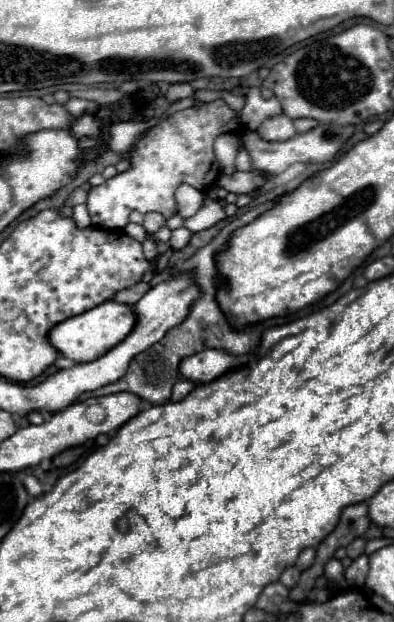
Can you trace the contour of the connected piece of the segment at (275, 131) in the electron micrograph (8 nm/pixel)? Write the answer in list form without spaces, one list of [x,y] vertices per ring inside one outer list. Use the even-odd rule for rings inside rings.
[[[284,113],[268,117],[260,127],[258,133],[262,139],[268,141],[284,141],[284,139],[292,139],[296,135],[296,127],[292,123],[292,119],[288,119]]]

